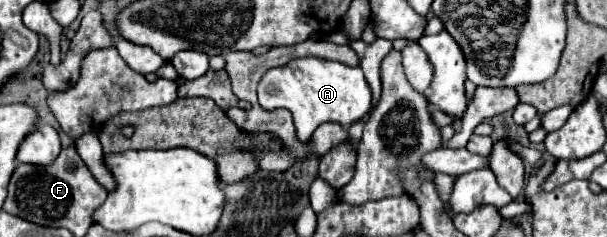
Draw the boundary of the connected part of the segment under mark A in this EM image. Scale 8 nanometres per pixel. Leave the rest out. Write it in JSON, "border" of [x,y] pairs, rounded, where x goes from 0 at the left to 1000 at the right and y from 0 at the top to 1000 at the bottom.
{"border":[[[499,241],[473,266],[473,283],[443,291],[427,384],[427,435],[433,460],[470,451],[483,477],[493,586],[512,586],[516,553],[529,519],[558,519],[565,536],[595,511],[611,468],[611,367],[601,342],[595,283],[572,283],[555,257],[535,257],[522,241]]]}

